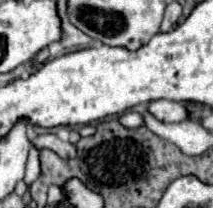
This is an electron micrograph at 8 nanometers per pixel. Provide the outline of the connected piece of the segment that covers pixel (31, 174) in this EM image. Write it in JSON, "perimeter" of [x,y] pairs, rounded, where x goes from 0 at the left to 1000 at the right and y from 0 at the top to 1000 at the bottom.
{"perimeter":[[[169,707],[141,716],[141,755],[131,755],[131,793],[122,793],[122,851],[113,870],[141,889],[150,870],[169,870],[188,841],[188,726]]]}

